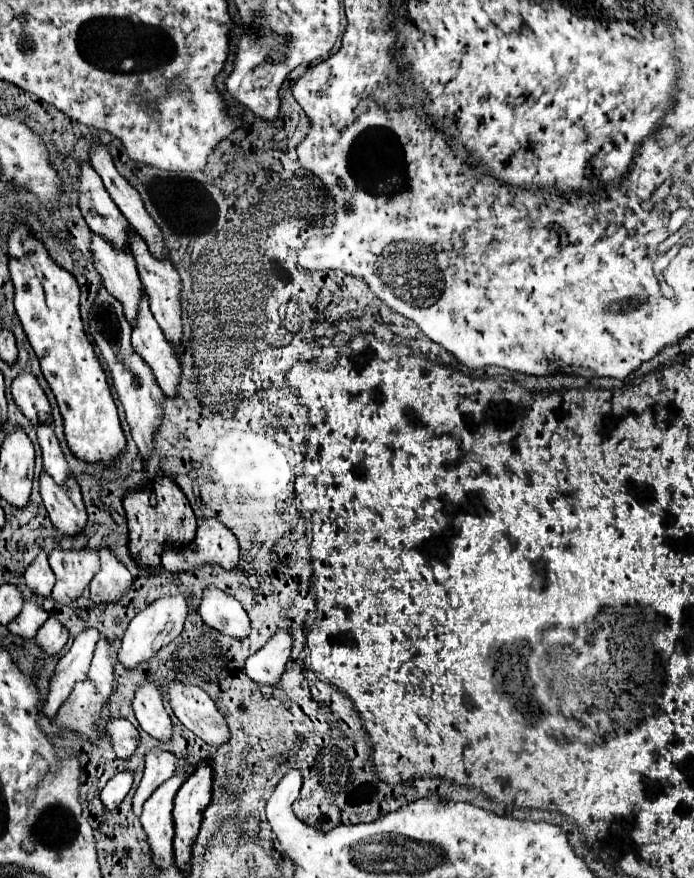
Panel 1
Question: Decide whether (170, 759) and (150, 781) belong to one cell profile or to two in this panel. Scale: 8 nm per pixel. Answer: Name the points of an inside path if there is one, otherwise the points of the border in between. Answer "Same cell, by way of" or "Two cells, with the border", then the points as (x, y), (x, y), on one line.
Same cell, by way of (152, 774)

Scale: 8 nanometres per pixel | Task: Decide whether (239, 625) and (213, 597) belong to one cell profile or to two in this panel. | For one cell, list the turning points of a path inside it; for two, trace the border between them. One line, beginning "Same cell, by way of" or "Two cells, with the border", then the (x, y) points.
Same cell, by way of (229, 612)

